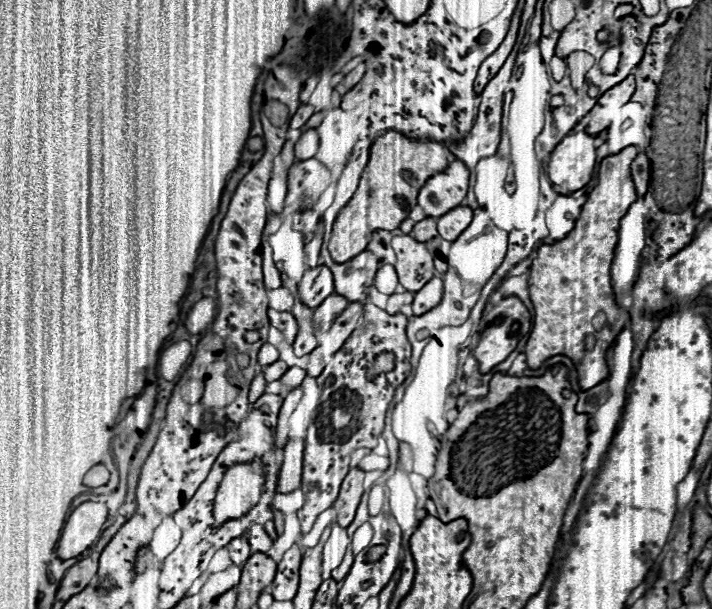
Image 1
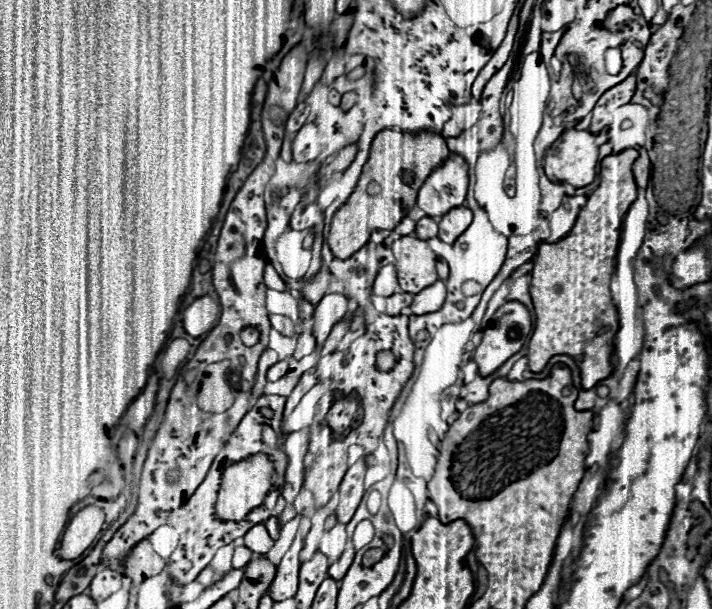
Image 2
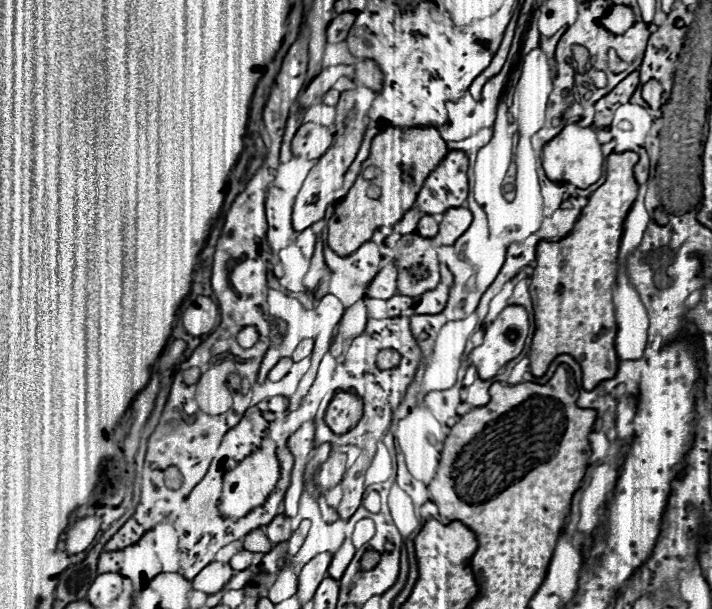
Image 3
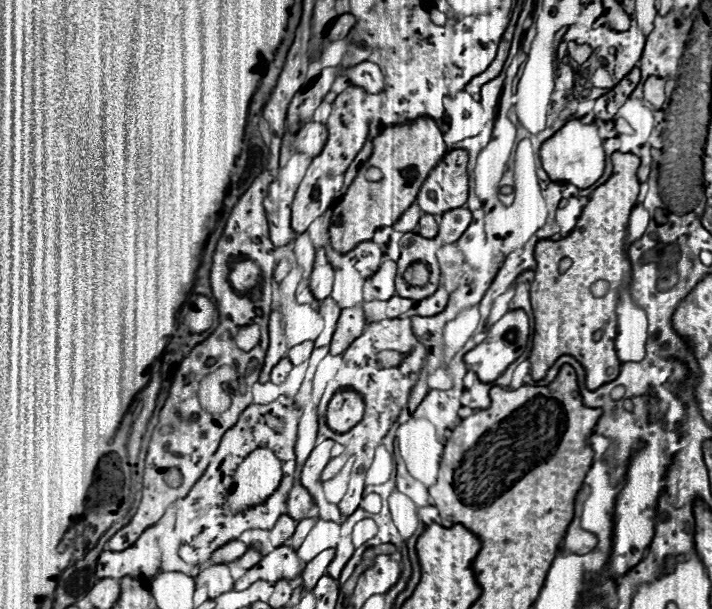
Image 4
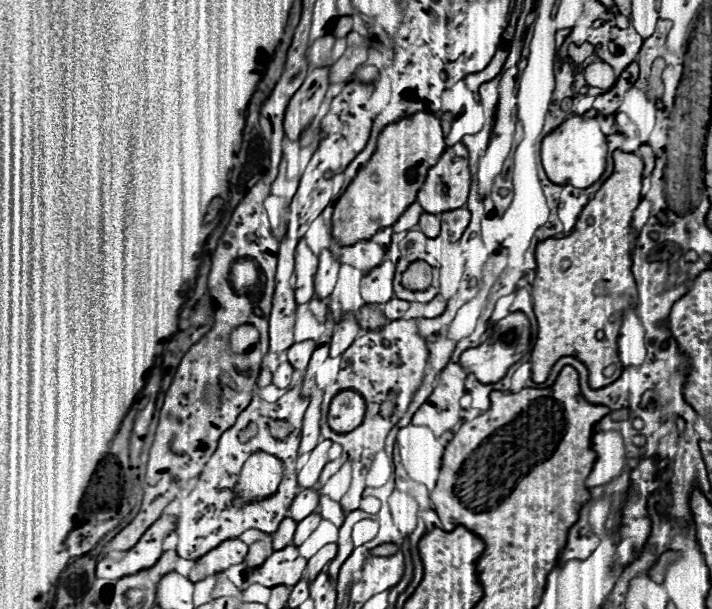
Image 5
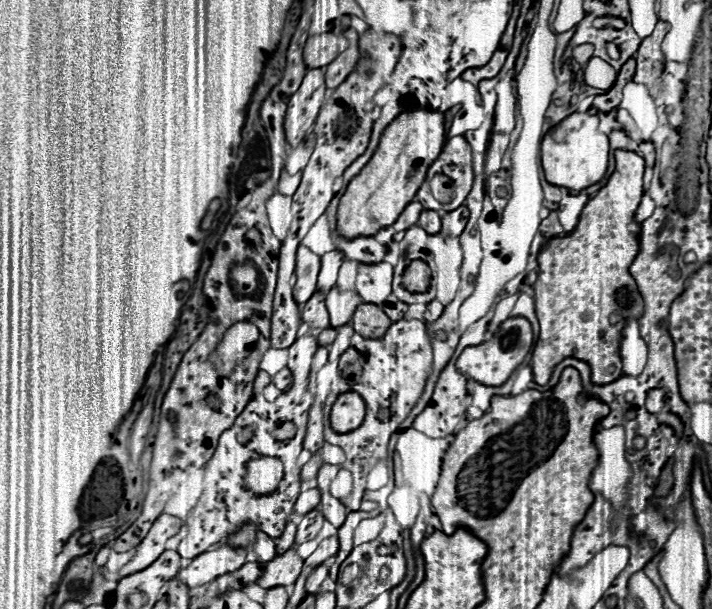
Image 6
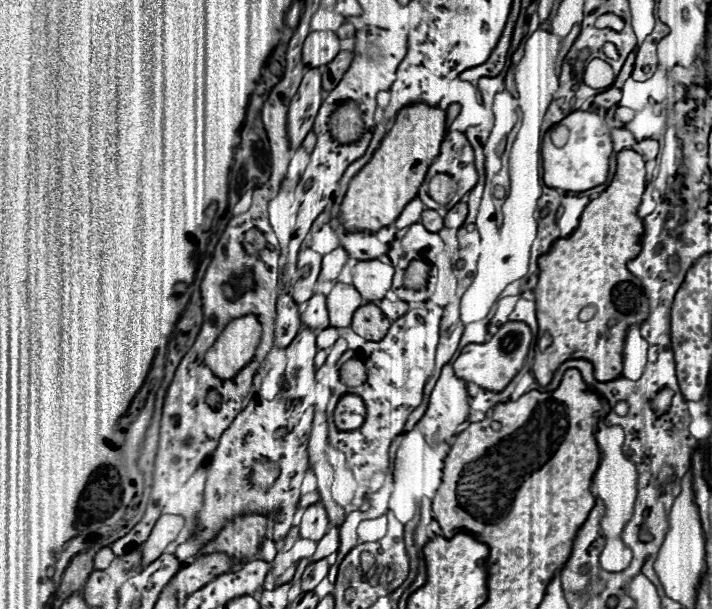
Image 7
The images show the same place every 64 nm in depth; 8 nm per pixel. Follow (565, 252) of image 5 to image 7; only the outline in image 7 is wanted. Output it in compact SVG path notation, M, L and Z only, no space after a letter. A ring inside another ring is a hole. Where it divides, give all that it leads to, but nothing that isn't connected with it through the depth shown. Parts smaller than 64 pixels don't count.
M620 150L618 152L618 168L610 182L610 186L600 192L598 198L594 198L582 212L578 228L568 238L558 238L552 248L538 258L540 278L534 288L536 294L536 314L538 314L538 328L540 336L550 334L552 344L534 356L534 378L540 386L550 384L552 374L564 360L588 360L594 366L594 378L598 382L610 382L620 378L622 374L622 346L626 338L626 330L632 324L642 324L648 318L648 300L640 290L640 284L636 276L632 276L626 268L630 260L634 260L640 252L640 236L644 234L642 220L636 216L636 210L640 206L644 188L646 188L646 170L644 170L644 158L634 150ZM586 306L596 306L596 314L588 322L580 322L578 314Z

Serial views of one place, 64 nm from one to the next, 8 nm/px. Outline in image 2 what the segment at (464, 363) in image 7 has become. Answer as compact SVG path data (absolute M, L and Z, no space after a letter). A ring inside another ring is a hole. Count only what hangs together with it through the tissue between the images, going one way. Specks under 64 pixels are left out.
M510 300L502 304L484 330L480 346L472 360L478 364L480 376L490 376L512 354L516 354L532 332L532 318L524 304Z

